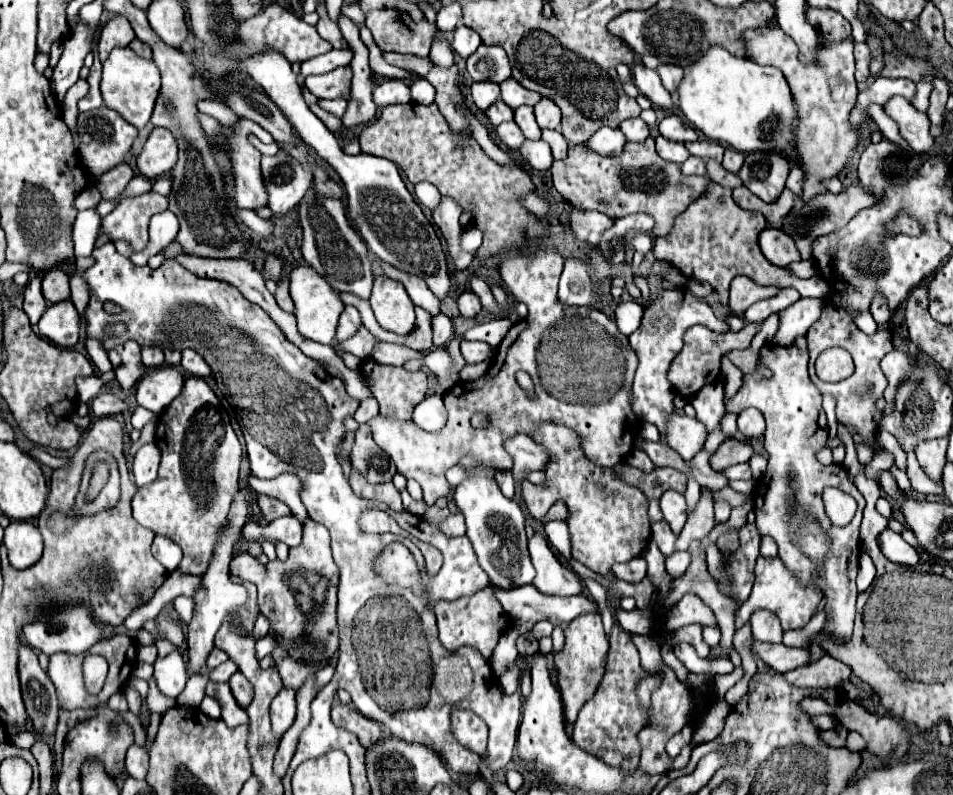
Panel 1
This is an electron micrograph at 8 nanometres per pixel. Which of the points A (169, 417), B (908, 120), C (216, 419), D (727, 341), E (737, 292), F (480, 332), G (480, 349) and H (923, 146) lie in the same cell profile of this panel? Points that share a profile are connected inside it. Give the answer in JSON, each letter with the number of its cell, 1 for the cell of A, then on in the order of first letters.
{"A":1,"B":2,"C":1,"D":3,"E":4,"F":5,"G":6,"H":2}

